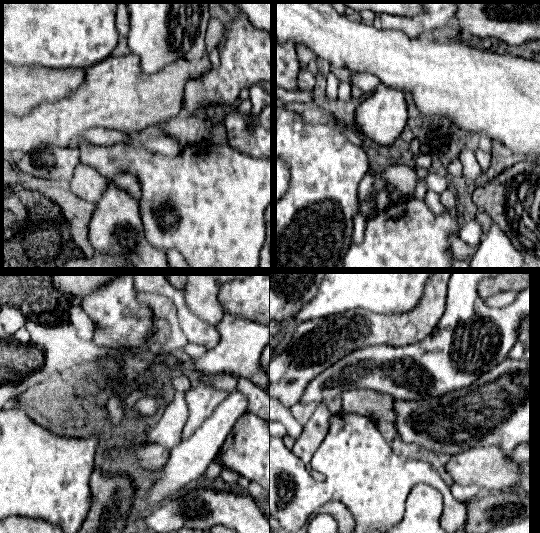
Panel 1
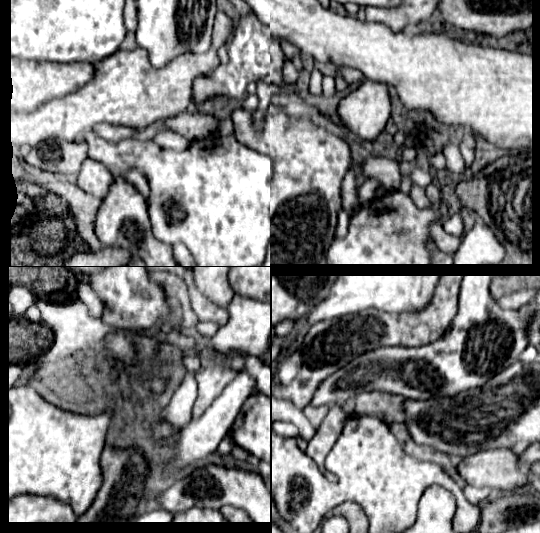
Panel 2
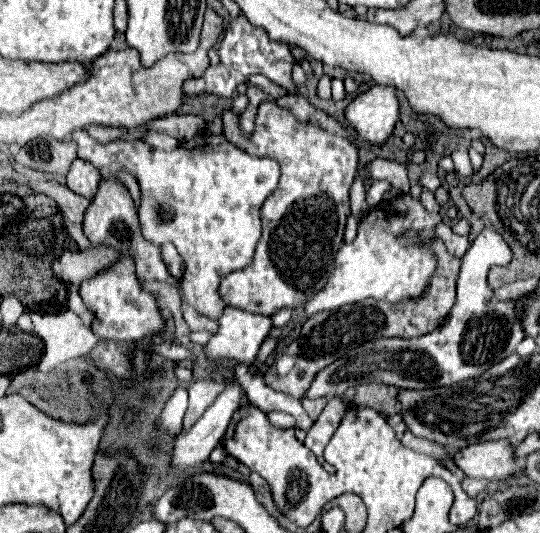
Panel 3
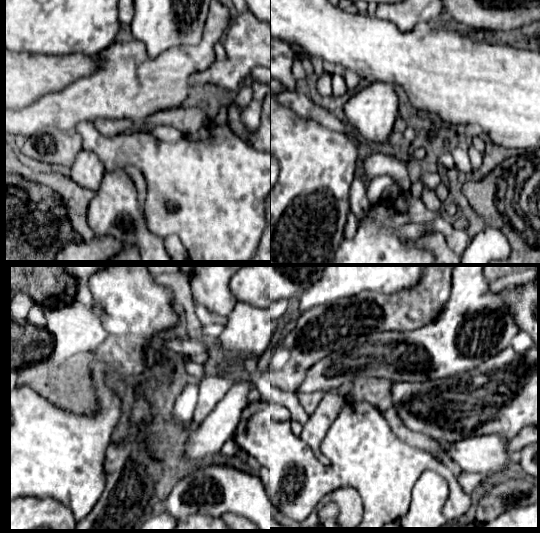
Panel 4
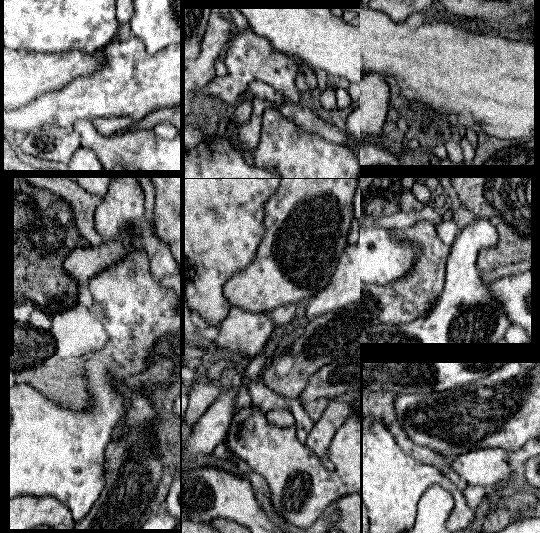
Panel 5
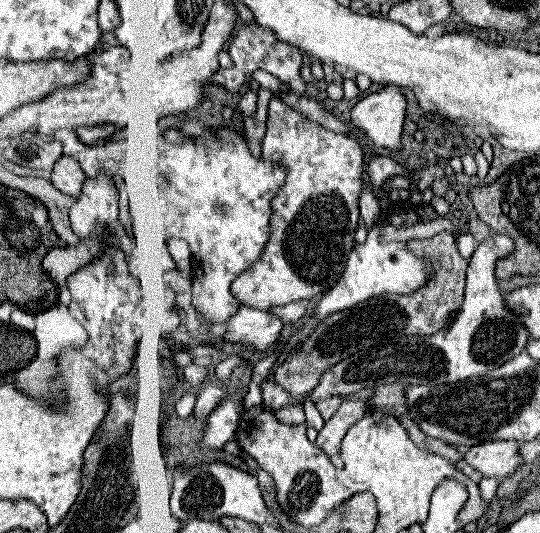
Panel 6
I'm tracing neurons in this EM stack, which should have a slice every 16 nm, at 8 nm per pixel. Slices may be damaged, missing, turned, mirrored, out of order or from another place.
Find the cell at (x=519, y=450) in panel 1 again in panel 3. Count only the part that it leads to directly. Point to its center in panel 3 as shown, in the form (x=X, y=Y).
(x=534, y=442)

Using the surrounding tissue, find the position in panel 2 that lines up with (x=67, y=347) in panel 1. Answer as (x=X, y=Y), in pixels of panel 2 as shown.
(x=77, y=327)

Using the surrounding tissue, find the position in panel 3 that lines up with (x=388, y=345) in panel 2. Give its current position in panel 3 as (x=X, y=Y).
(x=386, y=336)

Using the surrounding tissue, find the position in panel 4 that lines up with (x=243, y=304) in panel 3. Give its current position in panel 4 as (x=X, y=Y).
(x=254, y=299)

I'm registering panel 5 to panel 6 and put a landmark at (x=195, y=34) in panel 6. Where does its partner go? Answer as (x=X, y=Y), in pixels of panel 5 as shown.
(x=192, y=44)

